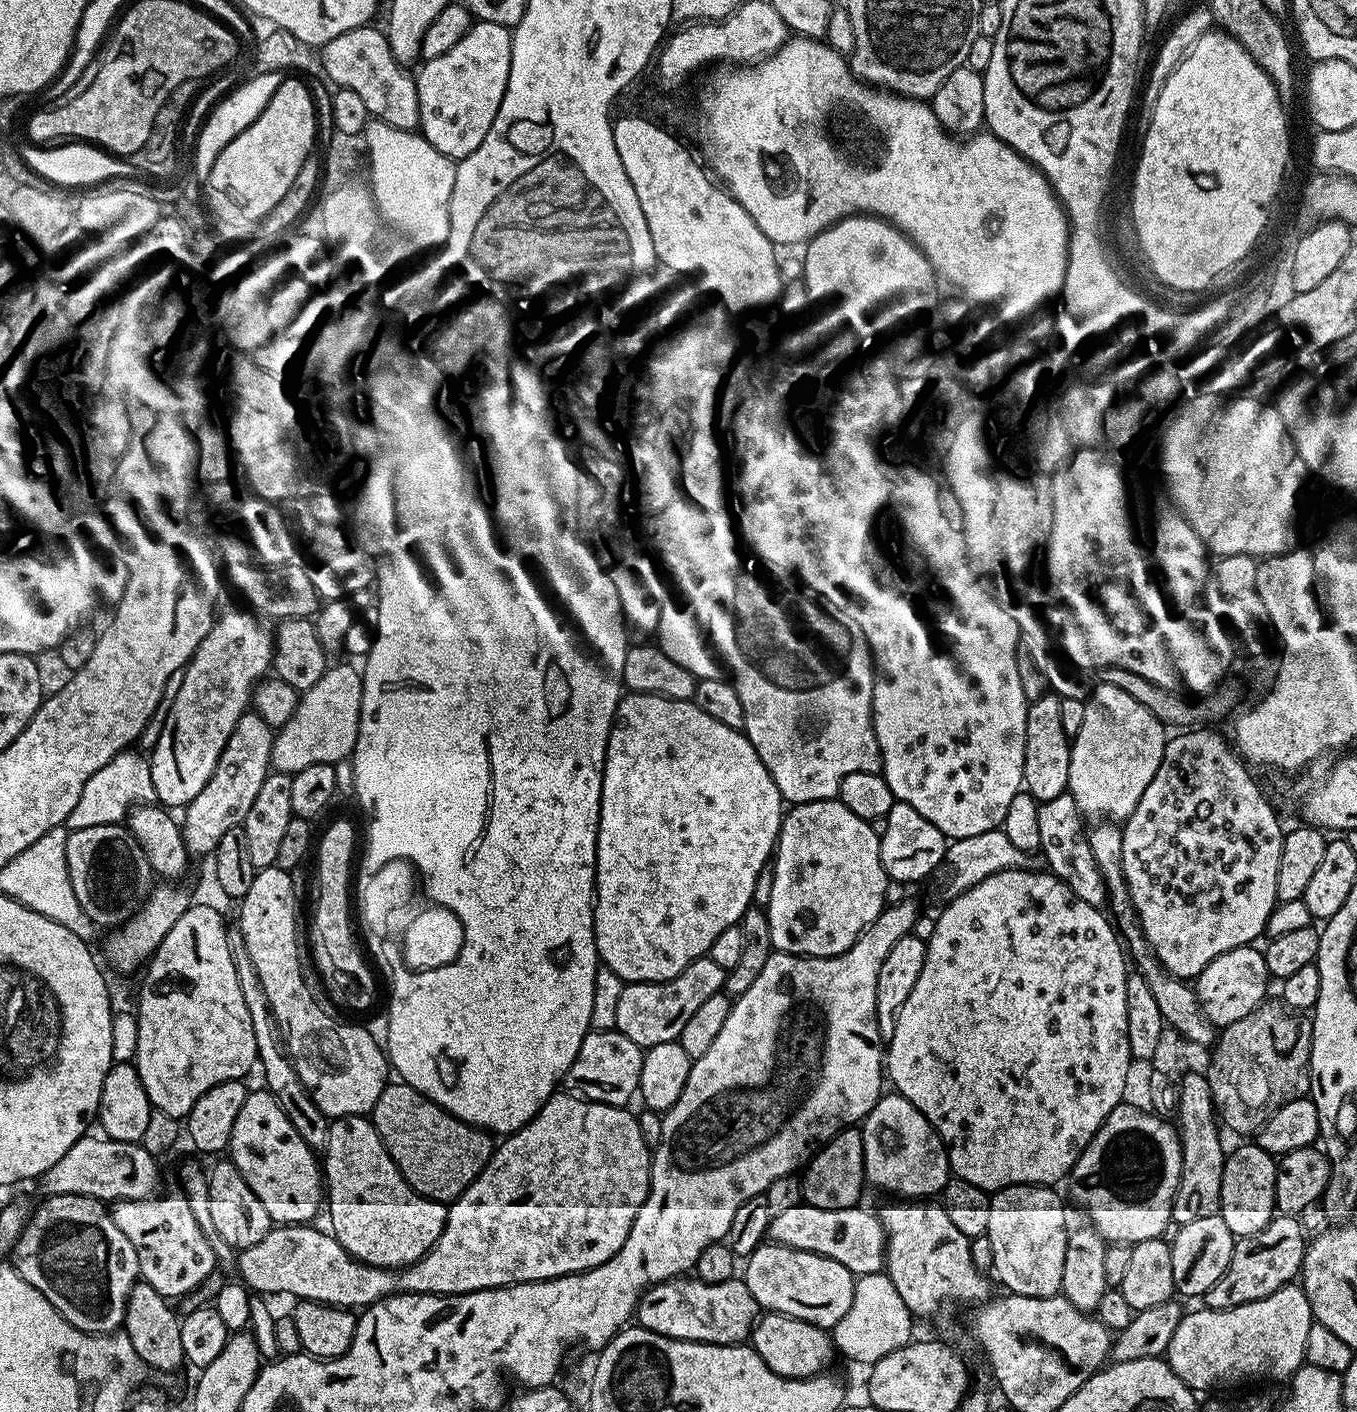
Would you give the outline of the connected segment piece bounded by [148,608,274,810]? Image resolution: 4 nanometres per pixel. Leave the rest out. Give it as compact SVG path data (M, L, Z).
M240 608L234 609L233 612L221 611L216 619L212 621L210 634L206 634L206 638L202 638L198 650L193 654L191 660L188 661L187 668L183 669L184 681L180 689L178 689L178 698L174 698L174 702L168 705L168 712L164 716L164 723L160 726L158 742L151 745L150 752L152 752L152 756L150 755L148 764L150 775L153 778L154 791L157 795L157 801L169 810L183 810L187 808L190 802L194 802L194 798L198 798L198 794L202 794L202 786L206 786L206 782L210 782L210 774L214 774L214 766L218 766L218 758L222 758L222 750L226 746L226 742L230 742L230 734L234 734L234 726L238 726L238 718L242 713L249 711L252 703L252 694L256 685L269 675L272 666L273 629L271 627L267 628L259 620L261 617L255 611L247 611L243 612Z

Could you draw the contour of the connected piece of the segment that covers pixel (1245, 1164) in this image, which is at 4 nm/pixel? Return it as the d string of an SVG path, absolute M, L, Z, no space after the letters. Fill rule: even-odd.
M1244 1142L1241 1148L1227 1153L1222 1170L1222 1194L1218 1215L1230 1226L1232 1235L1239 1238L1258 1234L1277 1215L1275 1204L1275 1176L1277 1157L1262 1150L1259 1143Z

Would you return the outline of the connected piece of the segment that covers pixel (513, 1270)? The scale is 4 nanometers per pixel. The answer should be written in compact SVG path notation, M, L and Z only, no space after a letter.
M560 1090L550 1097L538 1110L538 1114L526 1126L522 1126L518 1131L511 1133L507 1138L499 1141L498 1147L493 1151L490 1162L478 1174L478 1178L451 1204L447 1205L448 1217L444 1223L442 1234L438 1242L424 1257L418 1262L414 1262L405 1268L379 1268L364 1264L356 1260L336 1241L335 1236L327 1231L319 1232L308 1224L289 1224L287 1226L274 1226L262 1238L262 1242L257 1242L255 1246L239 1249L237 1258L237 1268L239 1279L245 1288L256 1294L263 1294L265 1297L272 1296L296 1296L297 1301L313 1300L319 1304L329 1304L335 1308L347 1308L349 1310L363 1310L371 1304L377 1304L380 1300L385 1300L387 1296L395 1296L397 1292L413 1292L414 1294L434 1294L435 1296L457 1296L466 1294L474 1290L490 1290L491 1288L505 1288L511 1284L525 1284L535 1280L553 1280L559 1276L569 1276L575 1272L588 1272L592 1268L597 1268L605 1264L618 1250L622 1250L622 1242L630 1234L630 1226L634 1226L634 1218L646 1202L648 1190L652 1186L652 1152L648 1143L642 1138L640 1121L635 1115L628 1113L629 1109L615 1104L599 1104L593 1100L583 1099L575 1094Z

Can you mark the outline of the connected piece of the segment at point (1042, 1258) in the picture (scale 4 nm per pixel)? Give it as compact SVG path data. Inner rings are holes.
M1011 1184L1009 1188L1001 1188L991 1193L990 1222L986 1233L990 1238L990 1247L994 1250L991 1271L996 1272L995 1279L1000 1279L1013 1296L1046 1298L1060 1292L1062 1262L1066 1262L1070 1228L1067 1218L1064 1217L1064 1204L1056 1190L1055 1187L1038 1184Z

